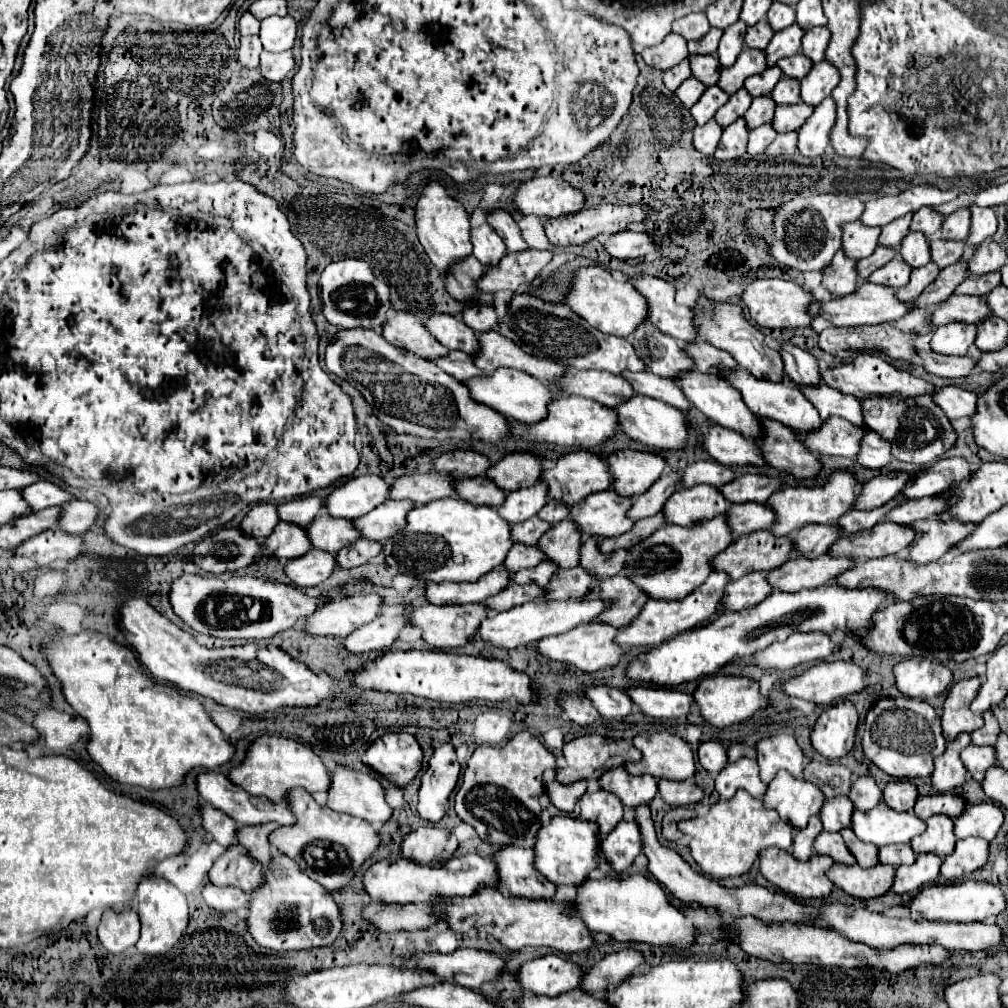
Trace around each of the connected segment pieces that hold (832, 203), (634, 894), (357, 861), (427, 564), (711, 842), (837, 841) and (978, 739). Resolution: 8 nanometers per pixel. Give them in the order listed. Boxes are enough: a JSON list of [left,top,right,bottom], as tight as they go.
[[768,194,864,270],[576,874,696,950],[270,788,380,890],[382,498,512,582],[678,790,794,880],[814,832,856,866],[972,712,1000,746]]

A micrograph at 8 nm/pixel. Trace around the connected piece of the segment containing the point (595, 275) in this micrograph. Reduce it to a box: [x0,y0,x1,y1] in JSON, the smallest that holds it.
[566,266,650,338]

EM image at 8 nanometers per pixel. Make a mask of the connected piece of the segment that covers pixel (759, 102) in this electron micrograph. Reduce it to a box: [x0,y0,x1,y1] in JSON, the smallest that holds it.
[744,96,774,130]

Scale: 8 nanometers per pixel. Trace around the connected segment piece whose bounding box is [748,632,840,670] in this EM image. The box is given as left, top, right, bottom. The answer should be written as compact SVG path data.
M822 632L792 634L784 642L774 642L762 652L756 652L754 656L748 658L748 662L762 670L770 670L770 668L790 670L798 664L826 658L838 650L840 646L830 642L830 638Z

